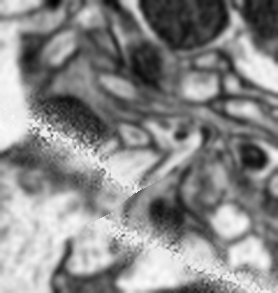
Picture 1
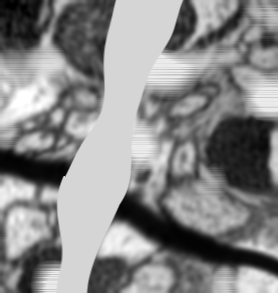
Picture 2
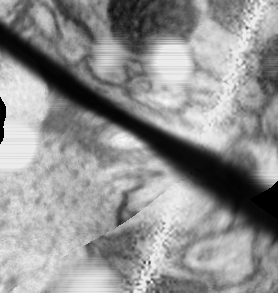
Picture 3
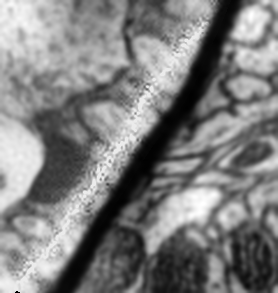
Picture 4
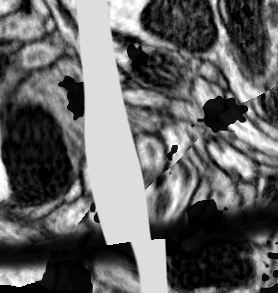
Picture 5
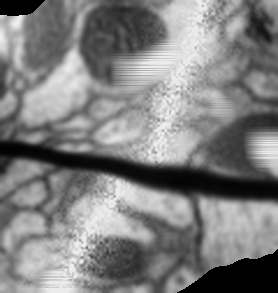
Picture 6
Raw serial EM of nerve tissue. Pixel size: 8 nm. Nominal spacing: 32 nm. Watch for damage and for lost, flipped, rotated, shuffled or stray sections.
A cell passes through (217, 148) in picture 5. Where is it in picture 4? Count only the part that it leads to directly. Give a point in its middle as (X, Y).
(168, 167)

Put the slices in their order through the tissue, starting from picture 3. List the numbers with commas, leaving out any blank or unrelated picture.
3, 6, 4, 1, 2, 5

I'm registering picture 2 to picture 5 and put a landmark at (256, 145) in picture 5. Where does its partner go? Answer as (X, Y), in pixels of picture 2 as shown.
(8, 124)

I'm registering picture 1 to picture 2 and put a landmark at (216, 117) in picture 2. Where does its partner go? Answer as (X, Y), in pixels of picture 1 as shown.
(94, 98)

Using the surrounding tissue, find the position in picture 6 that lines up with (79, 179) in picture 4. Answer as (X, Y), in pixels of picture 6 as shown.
(215, 134)

